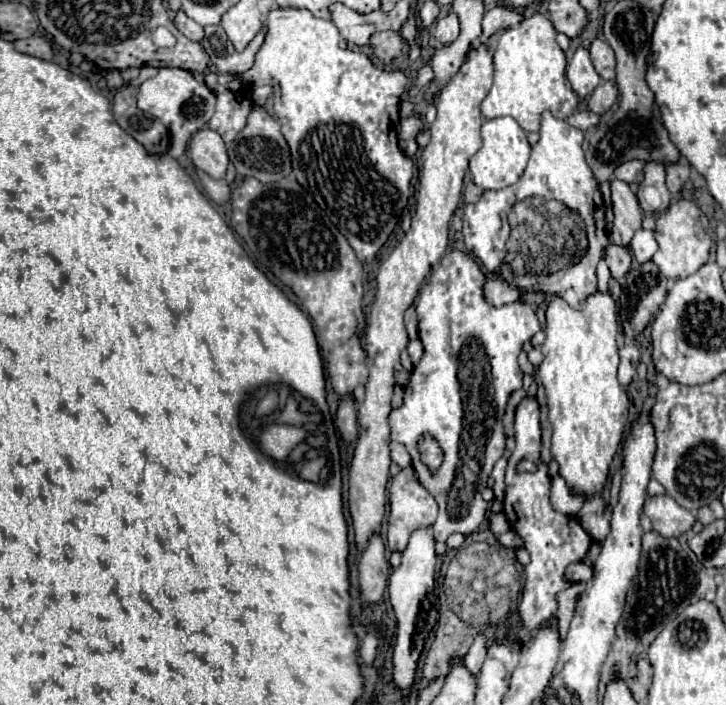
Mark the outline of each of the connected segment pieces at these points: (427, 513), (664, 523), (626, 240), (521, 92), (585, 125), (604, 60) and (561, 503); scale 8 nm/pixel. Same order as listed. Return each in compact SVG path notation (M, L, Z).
M412 467L402 469L396 477L390 479L388 487L390 497L390 517L388 517L388 545L392 551L404 551L408 545L408 539L416 527L432 527L438 515L438 505L432 499L432 495L418 483Z
M670 495L648 497L644 513L650 517L654 531L664 537L680 537L696 523L696 517L688 509L680 507Z
M612 179L610 191L612 191L612 211L614 211L614 225L610 229L610 239L616 245L628 247L634 231L640 229L642 225L642 209L628 183Z
M534 13L518 27L506 29L500 35L494 51L494 83L486 99L480 103L480 111L486 119L510 115L528 133L540 129L542 111L548 109L558 119L566 119L578 107L578 95L572 91L566 77L562 77L566 55L554 41L554 35L556 29L550 19L540 13Z
M574 111L566 121L572 125L572 127L576 127L576 129L580 129L580 131L586 131L586 129L590 129L590 127L594 127L596 123L598 123L598 115L596 113L592 113L592 111Z
M602 39L592 41L590 59L594 63L596 73L604 81L614 81L616 79L616 57L614 57L614 51L608 47L606 41L602 41Z
M556 475L552 479L550 501L552 501L556 511L560 511L564 515L578 515L578 511L582 509L584 501L586 501L586 495L574 493L572 487L568 487L568 483L560 475Z

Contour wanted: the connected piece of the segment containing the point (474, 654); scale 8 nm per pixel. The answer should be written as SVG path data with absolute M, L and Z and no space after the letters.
M480 633L480 635L476 637L476 641L472 643L468 655L464 657L464 665L468 667L468 671L470 671L472 675L478 675L478 673L480 673L480 667L482 667L482 663L484 663L484 657L486 657L486 635Z

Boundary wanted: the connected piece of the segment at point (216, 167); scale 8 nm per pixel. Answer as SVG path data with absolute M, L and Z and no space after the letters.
M204 127L190 139L188 149L190 149L190 159L198 169L206 171L214 179L226 177L228 153L224 141L220 139L220 135L216 135L216 131Z

